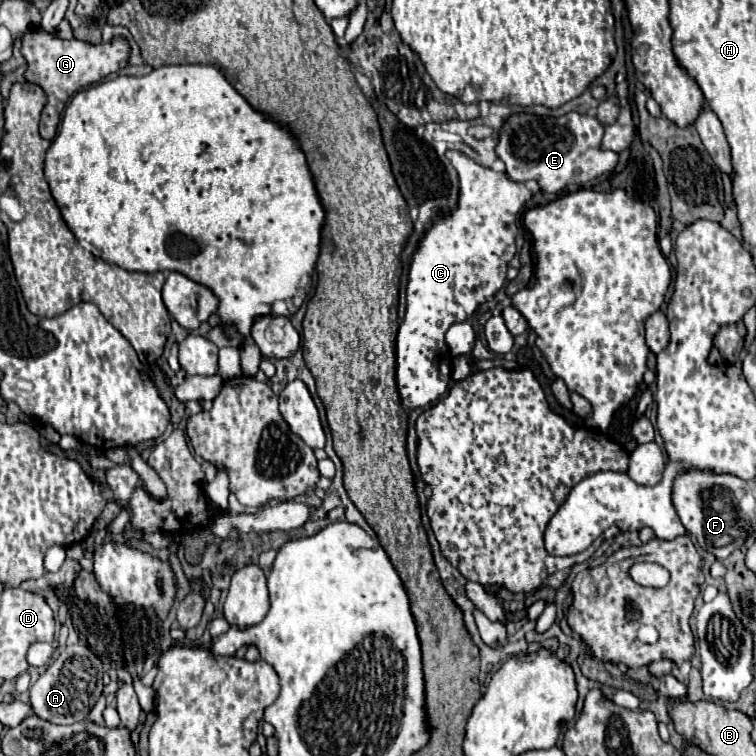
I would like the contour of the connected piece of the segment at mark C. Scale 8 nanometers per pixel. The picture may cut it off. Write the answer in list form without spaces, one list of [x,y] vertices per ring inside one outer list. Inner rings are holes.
[[[448,151],[446,157],[454,165],[454,169],[458,169],[460,203],[458,209],[452,211],[448,217],[438,217],[434,221],[434,227],[426,231],[424,241],[412,259],[406,295],[406,317],[400,323],[396,337],[396,383],[402,405],[408,411],[424,407],[440,399],[440,395],[448,391],[448,383],[452,377],[452,353],[444,343],[444,335],[454,323],[464,321],[468,315],[472,315],[478,305],[490,299],[504,285],[508,263],[516,253],[514,239],[518,233],[518,219],[522,217],[526,203],[538,191],[536,181],[510,181],[504,173],[482,167],[458,151]]]

